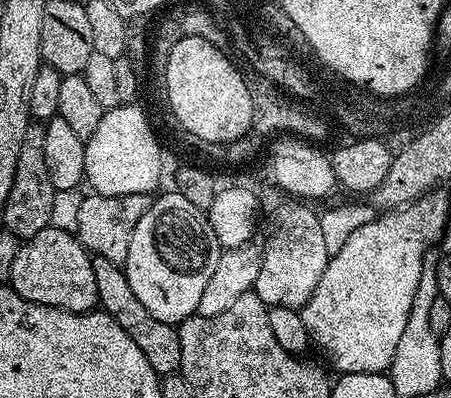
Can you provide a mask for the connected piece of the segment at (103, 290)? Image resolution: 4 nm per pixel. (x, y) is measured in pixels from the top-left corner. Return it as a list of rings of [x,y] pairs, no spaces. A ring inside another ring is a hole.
[[[93,257],[92,267],[94,268],[94,284],[98,284],[98,306],[105,314],[111,316],[114,324],[138,344],[142,356],[146,356],[146,361],[150,368],[158,375],[175,374],[182,364],[182,340],[180,331],[171,322],[158,320],[158,316],[150,316],[146,312],[142,300],[134,296],[134,288],[130,288],[130,280],[126,280],[123,266],[114,264],[114,260]]]

